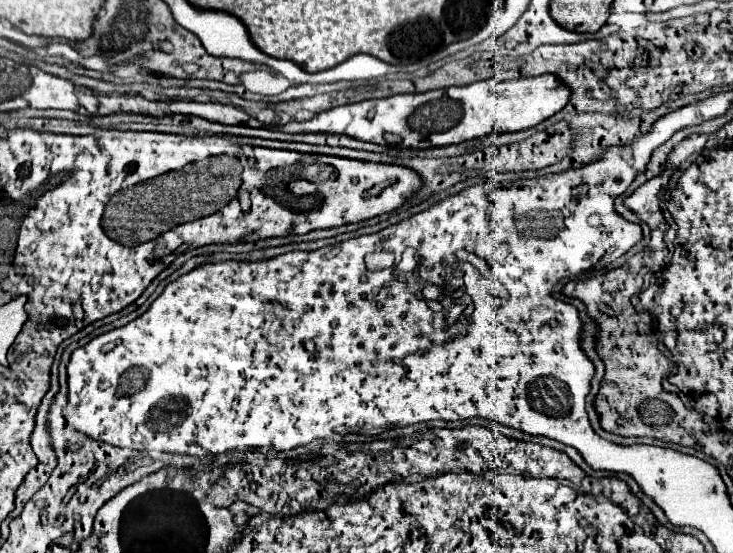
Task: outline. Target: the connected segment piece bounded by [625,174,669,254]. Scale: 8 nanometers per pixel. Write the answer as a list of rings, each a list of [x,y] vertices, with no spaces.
[[[669,174],[651,178],[643,186],[639,186],[629,198],[625,198],[625,206],[637,212],[637,216],[651,226],[651,242],[649,250],[651,252],[667,252],[663,244],[663,228],[667,228],[665,212],[661,208],[661,198],[663,198],[663,188],[669,184]]]

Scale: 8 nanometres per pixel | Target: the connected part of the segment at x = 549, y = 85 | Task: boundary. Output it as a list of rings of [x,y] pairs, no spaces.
[[[541,74],[533,78],[519,78],[511,82],[499,82],[495,78],[479,80],[467,86],[451,88],[451,98],[461,102],[465,118],[459,128],[469,130],[471,138],[483,138],[495,132],[517,132],[525,128],[533,128],[547,120],[549,116],[557,114],[569,100],[571,88],[567,88],[555,74]]]

